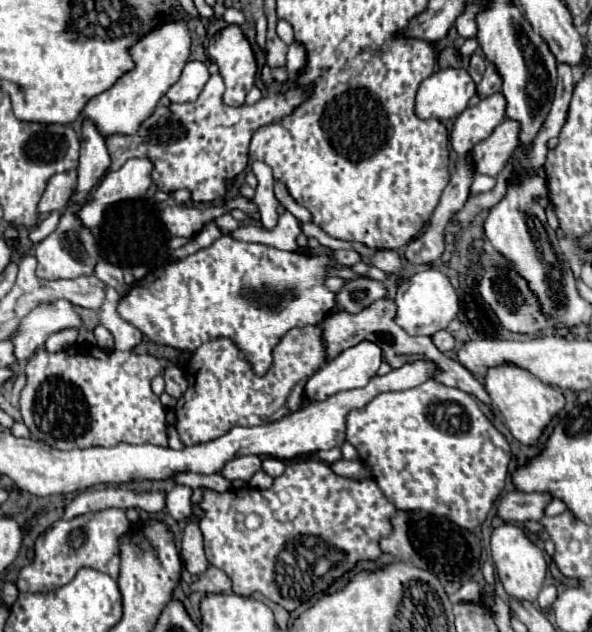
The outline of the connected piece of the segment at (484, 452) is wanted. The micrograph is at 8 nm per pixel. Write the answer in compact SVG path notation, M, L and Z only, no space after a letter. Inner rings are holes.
M426 380L422 386L414 386L414 388L402 390L402 392L384 392L384 394L376 396L374 400L370 400L362 410L352 410L352 412L348 414L348 418L346 418L346 440L358 450L360 460L370 468L370 472L372 472L374 480L378 482L380 490L384 492L384 496L386 496L396 508L400 508L400 510L426 510L426 512L430 512L430 514L446 516L446 518L450 518L452 522L456 522L458 526L462 526L462 528L466 528L466 530L474 530L476 526L480 526L480 524L486 520L486 516L488 516L488 512L492 510L494 502L496 502L498 496L502 494L504 484L506 484L506 478L508 478L510 446L508 446L506 438L488 422L488 418L480 412L476 400L474 400L470 394L466 394L466 392L462 392L462 390L458 390L458 388L448 388L448 386L444 386L444 384L436 382L436 380ZM452 404L462 406L462 408L466 410L466 414L468 414L468 418L470 418L468 430L462 432L460 428L456 428L456 426L450 424L450 418L452 418L450 408L452 408Z

